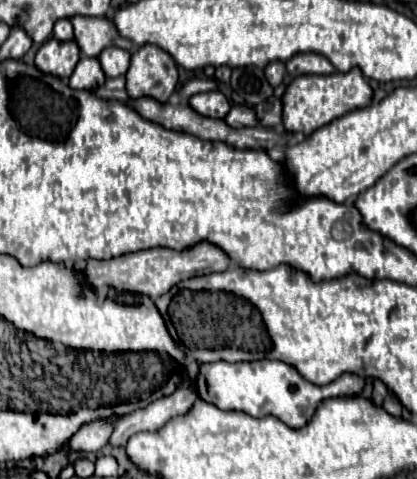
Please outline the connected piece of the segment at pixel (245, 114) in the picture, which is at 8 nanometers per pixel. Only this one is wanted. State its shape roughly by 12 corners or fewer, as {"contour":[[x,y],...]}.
{"contour":[[232,107],[224,119],[230,127],[256,125],[254,111]]}

